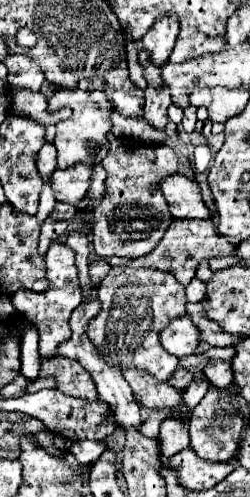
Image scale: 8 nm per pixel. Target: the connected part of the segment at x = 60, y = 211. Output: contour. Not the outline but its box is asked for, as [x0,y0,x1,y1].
[49,202,77,222]

